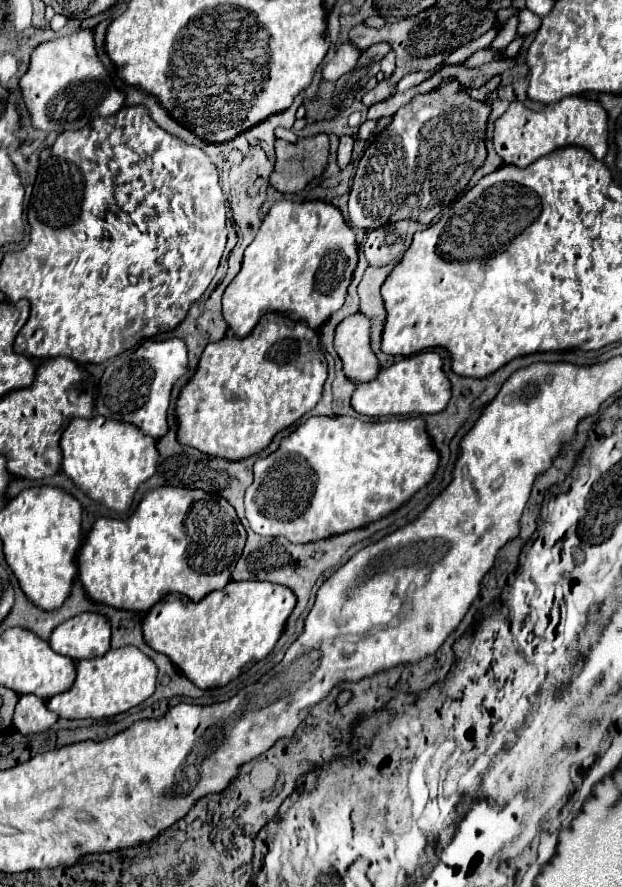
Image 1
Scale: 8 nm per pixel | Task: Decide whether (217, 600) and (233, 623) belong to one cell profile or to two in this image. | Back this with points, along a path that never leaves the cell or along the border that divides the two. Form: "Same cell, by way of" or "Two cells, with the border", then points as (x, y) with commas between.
Same cell, by way of (214, 614)

